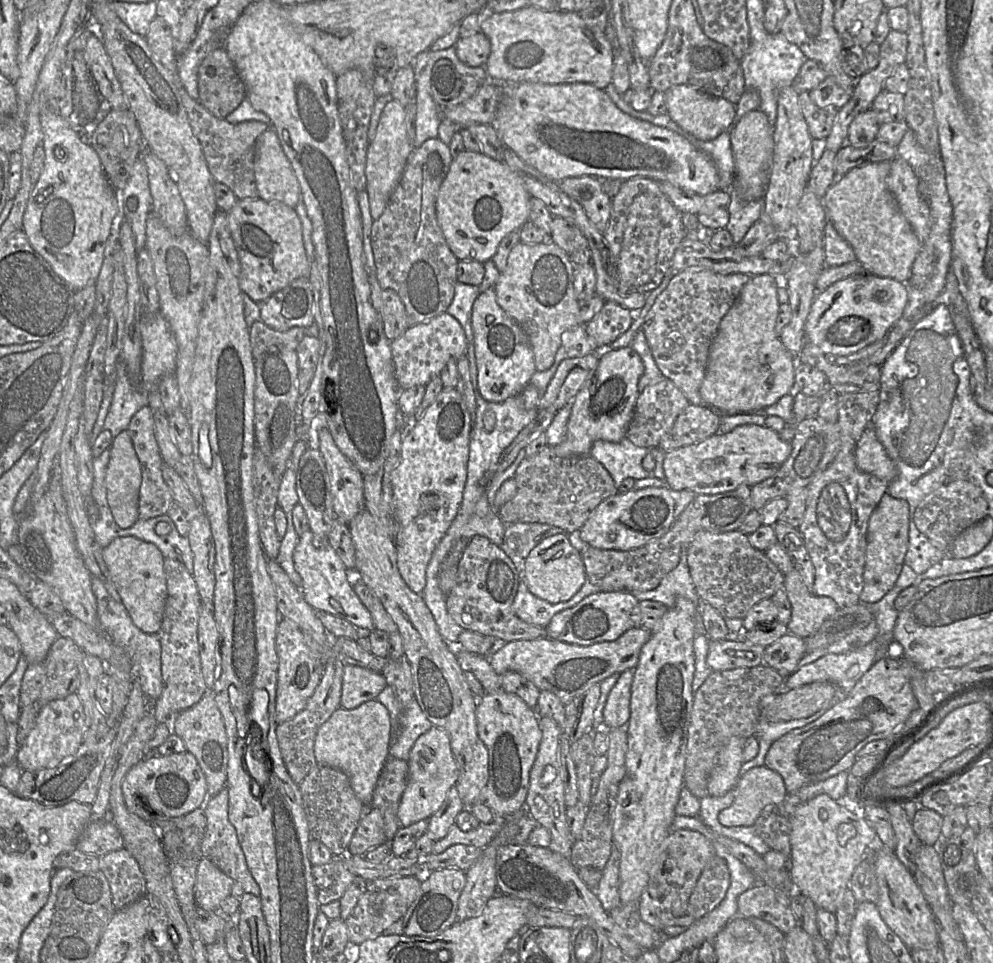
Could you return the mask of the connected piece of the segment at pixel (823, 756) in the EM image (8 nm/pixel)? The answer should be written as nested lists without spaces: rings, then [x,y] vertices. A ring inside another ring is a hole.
[[[885,657],[876,661],[843,701],[817,720],[791,730],[772,743],[764,765],[781,775],[789,795],[803,786],[849,771],[856,754],[867,743],[886,739],[897,732],[915,708],[910,684],[913,666],[904,657]]]

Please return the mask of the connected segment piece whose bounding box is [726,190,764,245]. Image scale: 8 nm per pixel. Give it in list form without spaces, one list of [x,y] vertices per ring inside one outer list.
[[[734,190],[729,191],[731,201],[727,206],[729,222],[726,229],[731,234],[734,244],[737,245],[762,215],[764,198],[746,202],[741,200]]]

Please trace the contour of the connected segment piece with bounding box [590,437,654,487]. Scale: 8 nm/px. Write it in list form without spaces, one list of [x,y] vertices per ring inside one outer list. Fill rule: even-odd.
[[[627,437],[617,443],[597,440],[593,443],[590,451],[590,455],[607,469],[617,487],[628,477],[638,480],[654,476],[653,473],[645,470],[642,466],[642,460],[648,453],[651,453],[654,457],[654,454],[648,448],[634,445]]]

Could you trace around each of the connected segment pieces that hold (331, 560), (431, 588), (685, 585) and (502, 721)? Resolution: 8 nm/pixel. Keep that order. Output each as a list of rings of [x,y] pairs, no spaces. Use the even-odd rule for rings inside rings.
[[[310,529],[299,536],[293,553],[294,567],[301,577],[301,592],[311,607],[318,612],[326,612],[342,617],[352,623],[356,628],[364,628],[369,631],[375,629],[372,617],[368,609],[361,602],[351,583],[352,572],[348,571],[344,563],[330,545],[328,538],[314,534]]]
[[[457,282],[455,285],[454,297],[446,310],[448,314],[453,316],[460,323],[465,332],[468,342],[466,356],[469,360],[470,378],[476,399],[475,419],[470,431],[467,479],[463,491],[463,499],[456,517],[431,556],[426,568],[426,585],[422,591],[422,597],[434,618],[438,630],[448,644],[457,644],[459,635],[464,629],[452,619],[447,611],[447,595],[445,595],[439,587],[439,571],[443,561],[452,549],[453,544],[458,539],[462,538],[469,540],[474,535],[487,537],[491,542],[501,547],[513,561],[517,571],[522,574],[528,554],[539,542],[549,536],[565,532],[561,528],[543,523],[516,522],[505,524],[498,513],[492,510],[488,502],[486,495],[487,485],[490,485],[494,474],[502,473],[497,472],[497,463],[502,451],[513,442],[524,427],[535,419],[539,411],[536,409],[525,409],[519,394],[500,403],[488,402],[482,397],[478,386],[478,370],[471,325],[472,307],[479,294],[479,286]],[[487,410],[492,410],[496,418],[494,429],[491,431],[487,431],[484,426],[483,418]]]
[[[683,549],[679,564],[660,581],[660,584],[653,590],[630,592],[638,602],[653,600],[662,603],[667,608],[674,607],[678,597],[685,597],[697,606],[696,627],[697,634],[704,633],[702,617],[698,612],[700,597],[693,584],[688,563],[687,549]]]
[[[501,689],[478,698],[476,720],[478,735],[488,750],[489,779],[483,790],[483,802],[495,816],[509,817],[522,812],[530,770],[542,738],[537,709],[530,708],[519,696]]]

